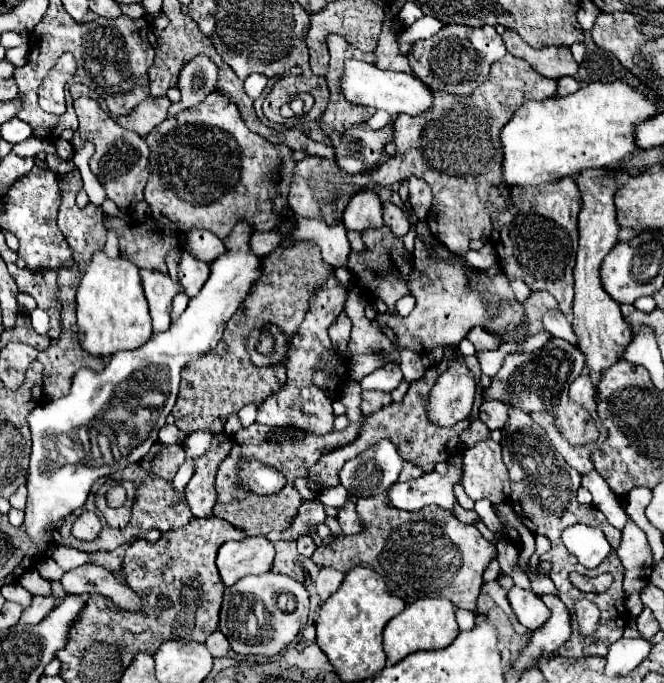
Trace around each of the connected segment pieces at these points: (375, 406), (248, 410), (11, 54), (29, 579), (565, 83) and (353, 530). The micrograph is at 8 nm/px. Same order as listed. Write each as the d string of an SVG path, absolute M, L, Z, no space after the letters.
M366 390L366 392L362 394L362 406L360 406L360 410L362 410L364 416L368 416L368 414L380 410L382 406L388 406L390 402L392 402L392 396L390 396L388 392Z
M248 404L246 408L242 408L242 410L238 412L238 416L240 416L240 420L242 420L242 426L254 424L254 422L256 422L256 412L258 412L258 406L256 406L256 404Z
M22 44L18 48L8 48L6 50L6 58L14 66L24 66L26 64L26 58L28 58L28 44Z
M36 570L26 572L26 576L22 576L20 584L30 592L30 594L42 594L42 596L50 596L50 582L40 578L40 574Z
M564 76L564 78L558 80L558 92L556 92L556 96L568 96L568 94L574 94L578 88L580 88L580 86L578 86L578 82L576 82L574 78Z
M348 502L346 506L340 508L338 522L340 522L342 534L358 534L358 532L362 532L362 518L356 512L356 504L354 502Z

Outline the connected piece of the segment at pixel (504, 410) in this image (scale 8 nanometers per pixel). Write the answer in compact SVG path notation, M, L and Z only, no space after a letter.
M486 400L480 406L480 420L490 430L502 430L508 424L508 406L498 400Z

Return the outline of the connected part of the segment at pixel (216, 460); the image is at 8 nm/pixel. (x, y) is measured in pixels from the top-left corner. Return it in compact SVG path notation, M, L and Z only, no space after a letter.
M220 432L214 436L214 442L210 450L196 458L196 472L190 478L186 486L186 500L196 518L208 518L212 516L212 508L216 504L216 490L214 490L214 480L220 462L228 456L232 448L232 440Z

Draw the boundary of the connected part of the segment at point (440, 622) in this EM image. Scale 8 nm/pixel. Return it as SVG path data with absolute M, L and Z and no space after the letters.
M422 598L406 606L402 614L394 616L384 628L384 652L388 664L396 664L412 652L420 650L440 650L446 648L458 636L458 624L454 616L454 604L446 598Z

